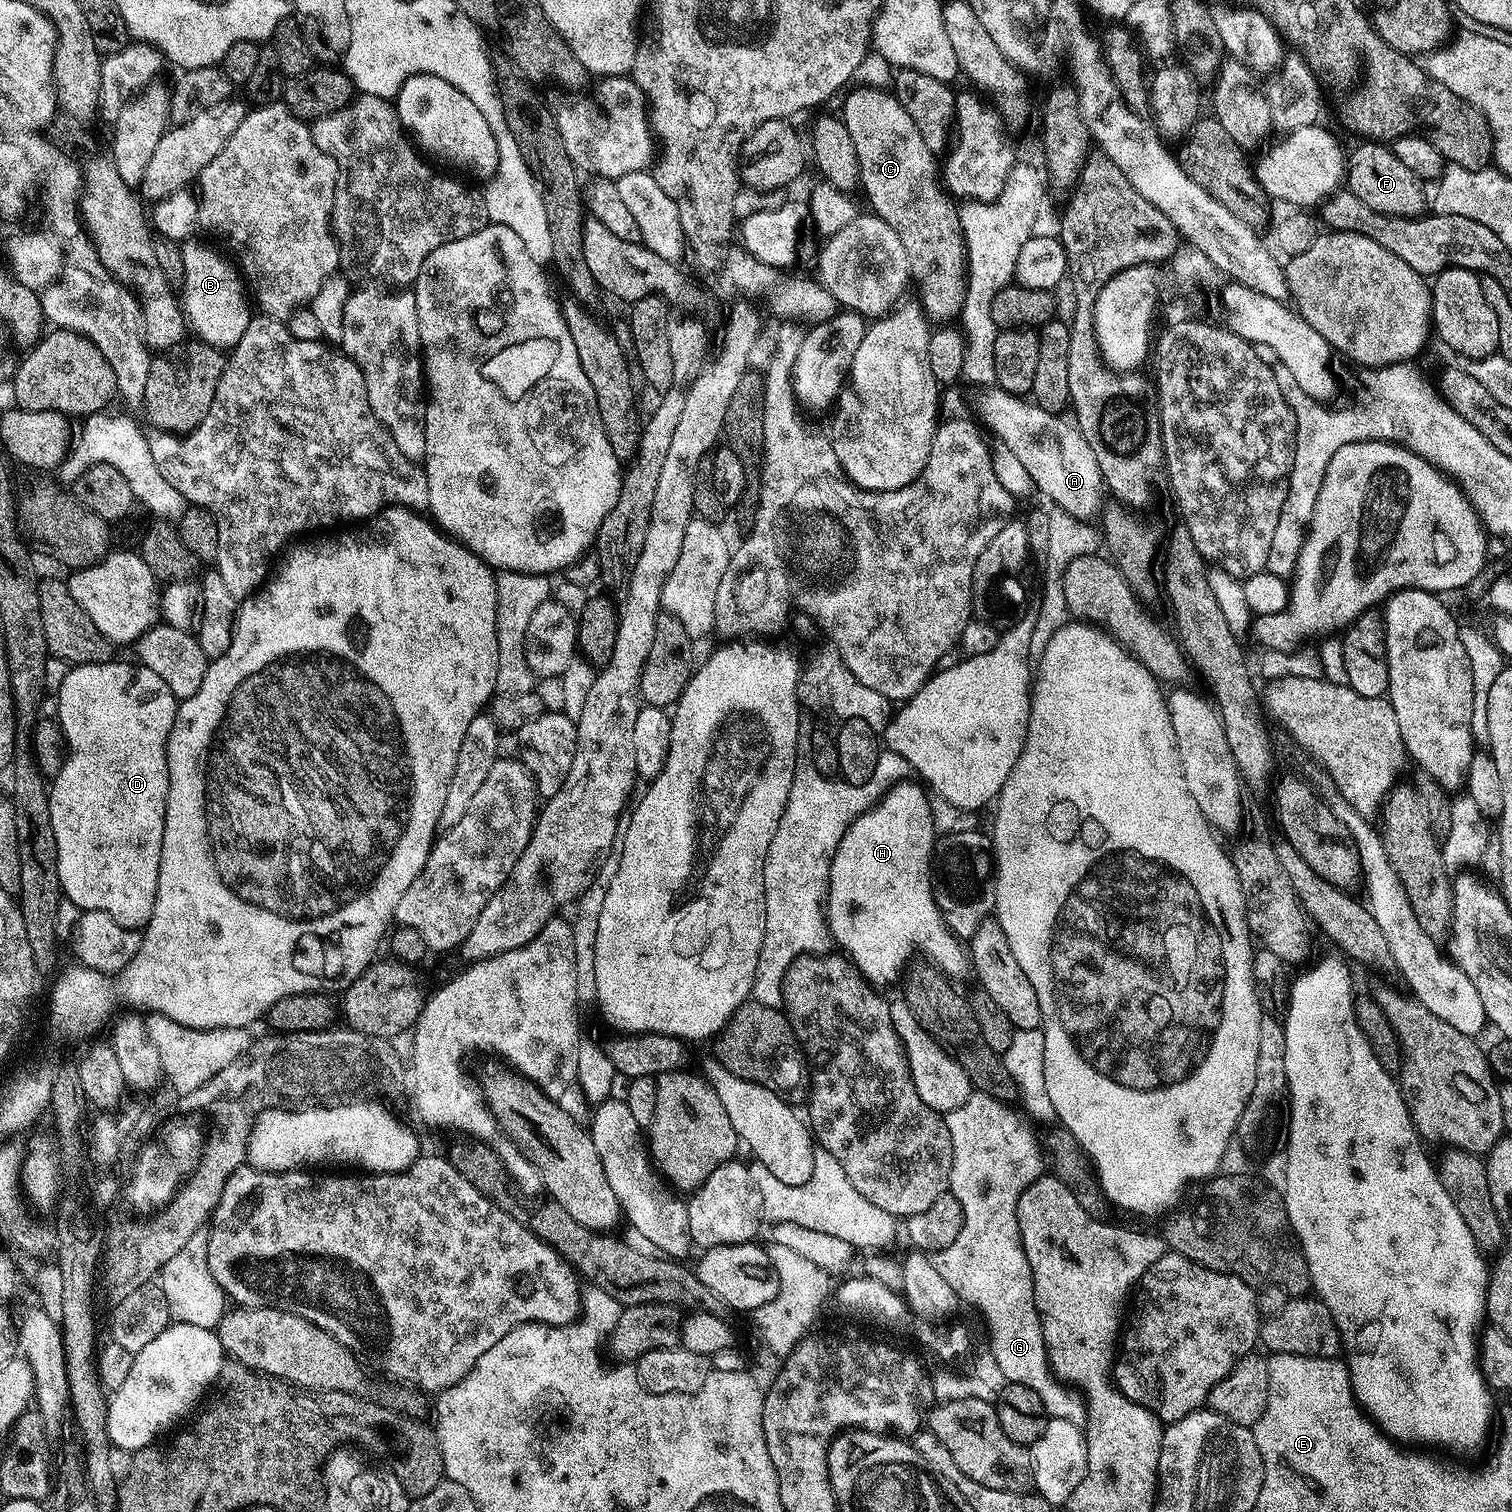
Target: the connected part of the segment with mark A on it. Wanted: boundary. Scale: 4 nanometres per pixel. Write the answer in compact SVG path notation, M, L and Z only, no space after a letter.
M995 384L979 390L972 404L975 417L990 434L1001 440L999 443L1003 447L1015 454L1032 476L1037 491L1043 497L1052 494L1074 514L1084 516L1092 511L1096 498L1104 498L1103 476L1094 450L1080 428L1069 419L1066 421L1057 413L1042 410L1033 401L1014 396Z

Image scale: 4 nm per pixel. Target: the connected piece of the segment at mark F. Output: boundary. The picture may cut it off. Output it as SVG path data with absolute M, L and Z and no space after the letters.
M1360 142L1346 160L1346 188L1353 192L1370 210L1387 216L1407 216L1419 218L1425 215L1430 204L1429 193L1424 193L1425 181L1415 176L1411 170L1392 153L1391 147L1380 142Z

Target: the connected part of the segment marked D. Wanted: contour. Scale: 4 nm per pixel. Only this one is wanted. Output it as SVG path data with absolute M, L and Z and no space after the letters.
M105 662L102 664L77 664L69 667L66 678L62 683L60 683L60 687L55 693L55 696L57 695L57 714L55 713L55 715L58 717L60 729L63 730L64 736L68 740L69 753L66 758L66 762L62 766L62 770L51 781L48 789L48 805L50 806L50 826L54 826L54 842L56 843L56 849L58 850L58 878L60 879L60 890L66 897L67 903L69 905L77 904L77 909L85 912L105 912L106 914L110 914L110 918L114 918L114 922L118 922L118 926L122 926L123 928L131 928L133 930L140 930L147 926L150 922L152 911L154 910L154 902L156 901L156 891L158 890L158 866L160 865L160 859L162 858L162 834L164 833L164 823L166 822L166 802L168 801L168 787L164 785L164 780L168 776L168 735L174 726L174 718L176 717L178 701L175 694L170 690L170 686L166 686L166 682L162 682L162 678L158 678L158 674L154 674L154 670L144 667L144 665L139 662L133 662L133 664L116 663L117 662Z

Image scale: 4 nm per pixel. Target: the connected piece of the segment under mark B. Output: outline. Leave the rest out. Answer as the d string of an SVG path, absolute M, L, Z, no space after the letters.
M189 238L181 243L182 290L180 298L187 323L192 326L203 343L228 350L236 346L246 332L252 317L248 306L246 284L237 270L214 249Z

